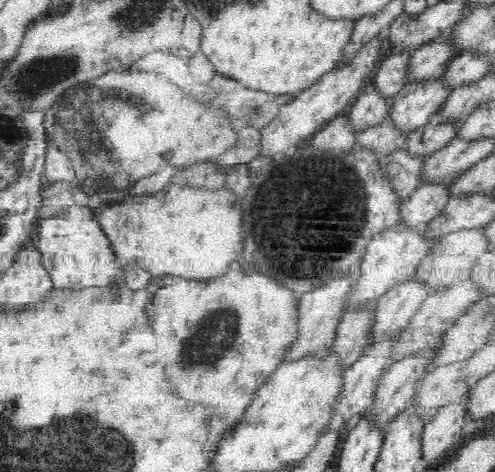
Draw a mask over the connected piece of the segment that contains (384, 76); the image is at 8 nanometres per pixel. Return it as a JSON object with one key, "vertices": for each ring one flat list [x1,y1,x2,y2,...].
{"vertices":[[388,52,372,75,370,85,376,86,387,97,394,97,410,78,409,56,406,53]]}

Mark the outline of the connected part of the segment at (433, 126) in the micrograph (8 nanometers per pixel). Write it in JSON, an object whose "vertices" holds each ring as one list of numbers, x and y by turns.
{"vertices":[[434,121,423,126,422,129,412,133,408,148,415,155,422,153,429,156,445,147,453,137,457,136,460,124,460,121]]}

